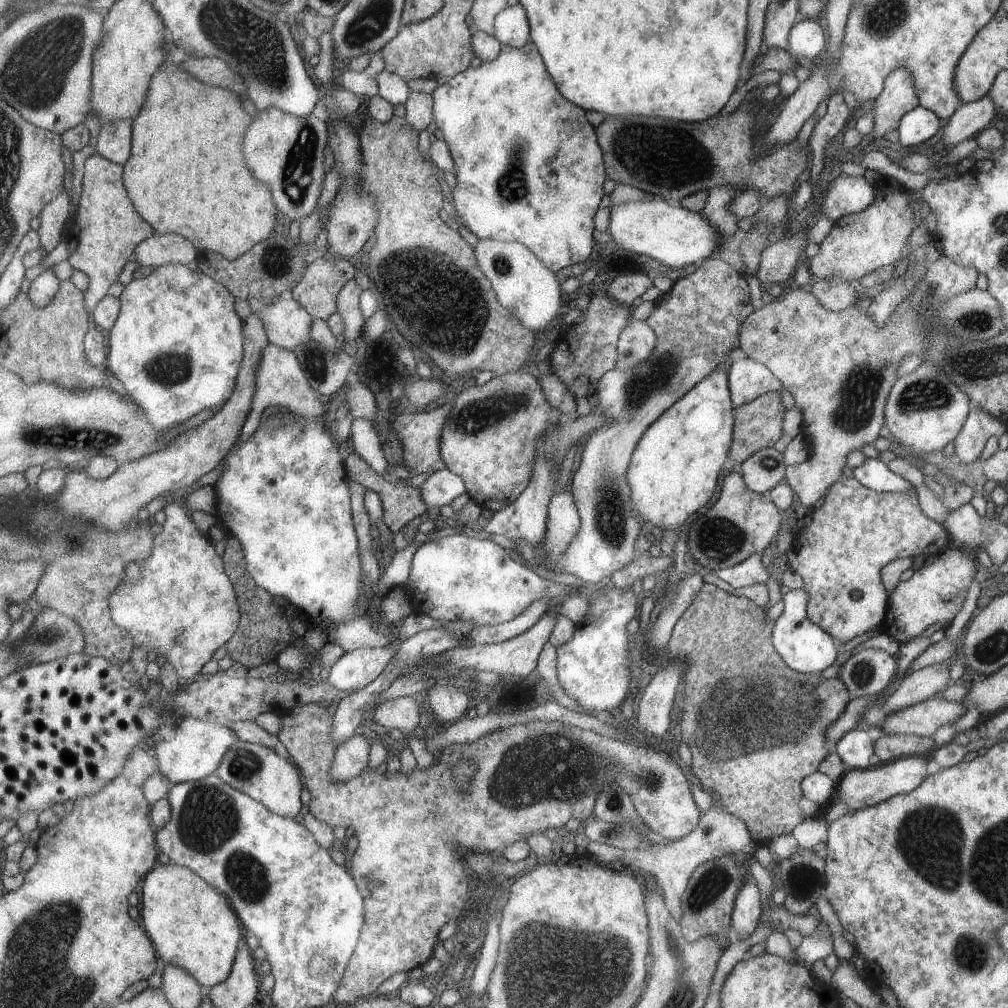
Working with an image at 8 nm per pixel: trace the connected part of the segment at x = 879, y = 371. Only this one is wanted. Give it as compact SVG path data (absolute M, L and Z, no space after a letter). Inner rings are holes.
M793 285L791 289L786 290L782 296L775 298L773 302L763 305L758 310L754 310L754 313L749 314L741 322L740 328L738 329L738 348L742 348L746 358L751 358L754 359L755 362L762 363L763 366L781 382L782 386L790 392L793 397L794 407L801 412L803 432L807 443L807 459L803 460L803 462L799 462L799 464L789 465L786 469L786 478L784 481L789 488L791 488L794 499L796 499L799 504L803 504L805 508L814 508L820 503L821 499L826 495L827 490L829 490L842 476L842 469L846 465L847 457L849 457L851 453L854 453L855 450L860 450L866 458L879 458L879 453L873 448L873 442L871 442L871 440L875 440L879 428L883 426L883 404L886 404L891 386L894 385L894 382L897 380L896 373L898 366L906 356L914 355L920 357L921 354L925 354L923 350L927 350L927 342L931 342L931 338L927 336L927 334L931 334L931 330L933 330L933 332L939 332L939 330L941 330L943 334L949 334L949 338L951 338L951 336L957 336L961 342L969 344L971 341L994 338L1007 328L1006 324L1003 324L1002 320L999 318L999 304L995 302L995 298L991 298L986 290L977 290L975 287L966 292L953 294L953 296L949 296L949 298L943 300L943 302L937 302L937 304L931 304L931 306L922 306L923 309L921 310L923 311L915 311L913 308L909 308L909 304L905 301L909 303L909 300L904 299L903 302L899 304L898 310L893 310L893 312L891 312L891 315L887 318L887 322L885 322L883 326L878 326L875 320L871 318L871 314L867 314L865 303L854 304L841 311L829 311L814 298L811 292L805 292L801 287Z

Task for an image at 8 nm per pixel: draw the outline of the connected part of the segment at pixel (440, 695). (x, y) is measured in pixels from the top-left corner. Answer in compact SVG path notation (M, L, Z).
M437 684L428 694L427 707L443 722L456 723L466 716L469 697L455 686Z

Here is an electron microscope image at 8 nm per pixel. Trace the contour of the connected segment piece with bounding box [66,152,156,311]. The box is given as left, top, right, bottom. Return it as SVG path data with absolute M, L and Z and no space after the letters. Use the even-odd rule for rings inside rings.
M97 152L89 156L85 161L85 171L82 180L82 193L75 212L74 225L66 233L69 242L70 253L68 260L74 270L84 271L90 277L90 288L85 292L87 310L95 311L99 302L103 301L110 293L111 286L119 281L119 276L126 269L126 265L133 258L135 250L139 244L145 242L147 238L156 234L154 227L139 212L131 199L130 192L127 191L124 183L124 166L116 164L110 159L104 158Z

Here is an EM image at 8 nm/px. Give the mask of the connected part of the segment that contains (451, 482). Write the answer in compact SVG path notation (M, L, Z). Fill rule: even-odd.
M448 468L424 477L418 483L423 492L423 500L429 504L429 507L435 506L439 510L443 506L450 505L455 498L468 493L462 476Z

